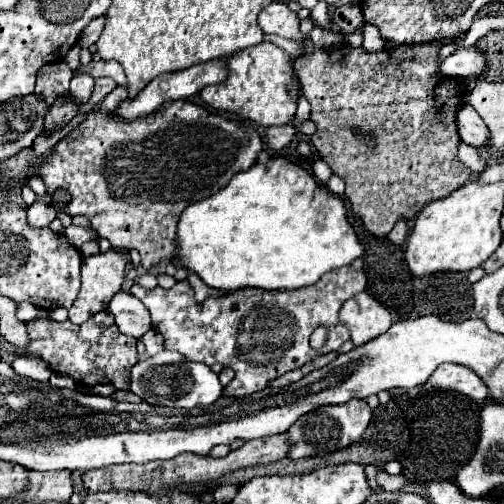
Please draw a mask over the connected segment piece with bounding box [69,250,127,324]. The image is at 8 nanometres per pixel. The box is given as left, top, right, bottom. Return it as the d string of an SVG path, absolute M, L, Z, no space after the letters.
M109 250L83 260L81 292L69 310L69 320L73 324L83 324L87 318L109 306L111 298L121 290L125 266L125 254L119 250Z

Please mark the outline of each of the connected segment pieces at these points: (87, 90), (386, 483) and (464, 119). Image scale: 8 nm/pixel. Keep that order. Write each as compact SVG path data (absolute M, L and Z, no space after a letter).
M75 72L71 78L71 94L77 102L87 102L93 90L93 78L87 72Z
M383 468L377 470L375 478L377 478L377 484L379 484L379 486L383 486L385 490L391 490L391 492L407 486L407 480L405 480L403 476L391 476L391 474L387 474Z
M461 106L459 112L457 112L457 130L459 130L459 136L463 142L467 142L469 146L485 146L487 138L489 138L489 130L487 126L483 124L483 120L479 118L479 114L475 112L473 106Z

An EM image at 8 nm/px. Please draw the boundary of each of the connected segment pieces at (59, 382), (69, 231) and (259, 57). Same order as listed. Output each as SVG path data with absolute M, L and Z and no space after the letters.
M56 372L52 373L49 378L49 382L55 388L76 390L78 387L77 383L72 378Z
M69 226L65 228L65 238L73 248L79 248L81 244L93 240L97 236L95 230L87 230L87 228L79 228L79 226Z
M263 40L225 60L227 80L201 88L199 96L205 104L217 110L231 110L261 126L289 124L297 110L297 88L291 82L293 68L289 56L275 44Z

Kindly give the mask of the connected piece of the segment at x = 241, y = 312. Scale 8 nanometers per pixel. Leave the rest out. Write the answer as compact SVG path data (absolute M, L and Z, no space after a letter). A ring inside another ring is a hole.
M343 266L323 274L323 278L319 278L315 284L291 292L243 288L197 302L191 284L177 282L169 290L159 286L145 290L139 284L133 284L131 294L137 296L151 312L153 328L163 334L167 350L181 352L189 362L219 362L231 368L235 378L225 388L225 396L239 398L265 390L269 382L281 374L297 370L321 354L339 350L341 344L349 340L349 330L337 322L339 308L345 300L361 292L365 284L367 280L363 272L357 272L351 266ZM317 326L331 328L331 334L319 352L311 350L309 346L309 336Z

